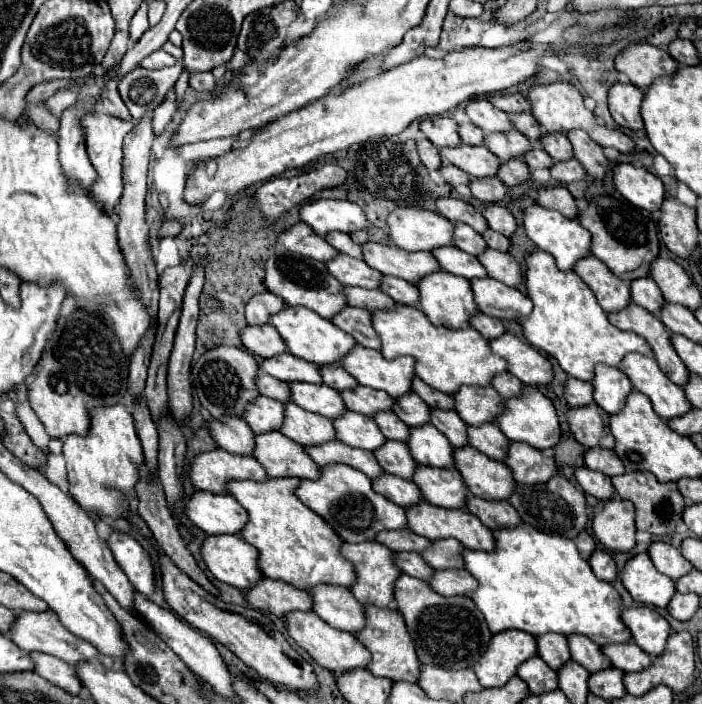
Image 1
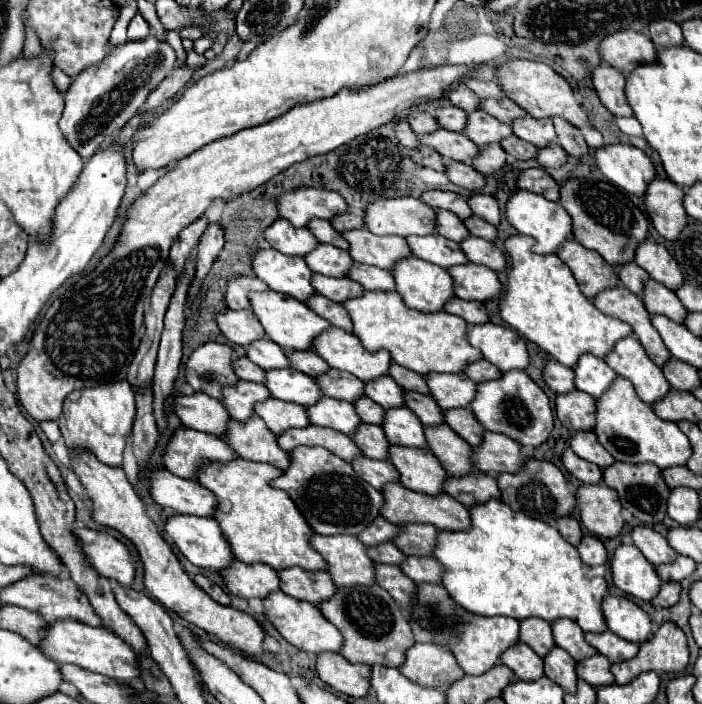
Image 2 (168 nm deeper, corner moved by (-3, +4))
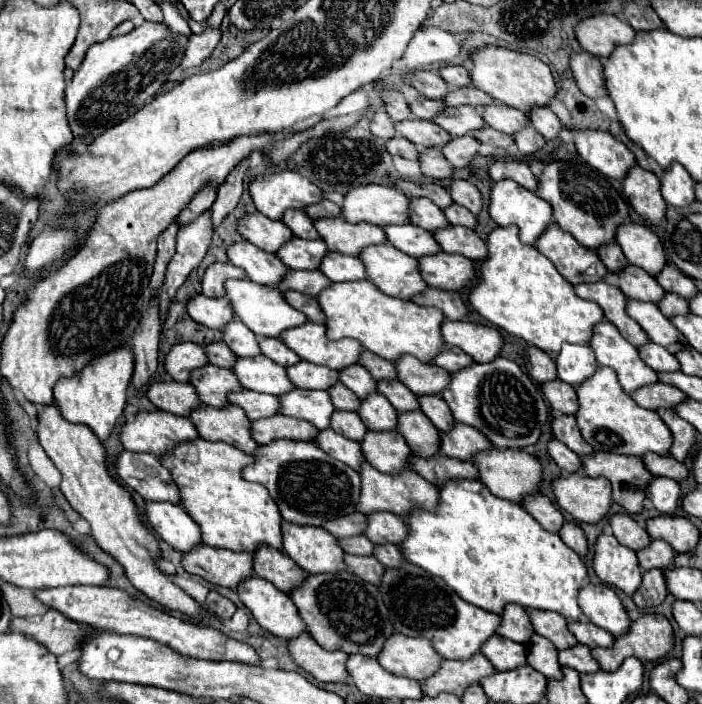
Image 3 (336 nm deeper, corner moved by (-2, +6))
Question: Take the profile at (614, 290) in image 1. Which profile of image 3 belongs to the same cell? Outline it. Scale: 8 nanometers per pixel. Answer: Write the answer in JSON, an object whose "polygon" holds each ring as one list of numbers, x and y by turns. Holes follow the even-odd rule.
{"polygon":[[550,223,550,229,542,233,534,247,540,249,540,253,548,257,558,273,572,285,594,283,608,275,608,269,600,261,598,253,582,247,570,233,562,231,556,223]]}

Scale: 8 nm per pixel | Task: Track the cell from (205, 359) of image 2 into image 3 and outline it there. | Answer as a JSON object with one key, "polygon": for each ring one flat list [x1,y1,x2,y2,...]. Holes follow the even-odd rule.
{"polygon":[[178,343,164,355,164,369,178,383,188,383,190,371,206,363,204,349,194,343]]}

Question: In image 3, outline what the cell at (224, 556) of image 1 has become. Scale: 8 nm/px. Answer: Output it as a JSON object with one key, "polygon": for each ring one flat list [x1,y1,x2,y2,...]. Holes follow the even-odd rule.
{"polygon":[[148,501,144,515,152,531,178,551,190,551,192,547,202,543,200,527,190,519,190,515,186,515,180,505,168,501]]}

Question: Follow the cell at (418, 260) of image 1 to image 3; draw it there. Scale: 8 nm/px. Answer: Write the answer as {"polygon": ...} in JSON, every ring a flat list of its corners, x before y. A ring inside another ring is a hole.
{"polygon":[[320,217,314,219,314,227,320,233,320,239,326,243,328,251,338,251,344,255,358,255,368,245,386,243,386,235,376,225,350,225,342,217]]}

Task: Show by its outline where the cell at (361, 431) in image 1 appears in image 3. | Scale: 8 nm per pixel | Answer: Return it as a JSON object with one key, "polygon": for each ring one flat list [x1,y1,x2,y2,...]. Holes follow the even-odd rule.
{"polygon":[[292,389,290,393,282,393,278,397,280,413,304,419,312,423,316,429,328,429,330,417,334,413,334,405,326,391,310,391,310,389]]}

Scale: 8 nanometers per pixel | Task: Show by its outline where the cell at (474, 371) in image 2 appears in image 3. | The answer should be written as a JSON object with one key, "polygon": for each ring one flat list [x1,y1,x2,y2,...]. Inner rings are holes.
{"polygon":[[444,347,442,353,438,353,438,357,434,357,434,365,446,369,446,371,458,371,462,367,468,367,472,361,470,355,462,353,462,349,456,349,456,347]]}

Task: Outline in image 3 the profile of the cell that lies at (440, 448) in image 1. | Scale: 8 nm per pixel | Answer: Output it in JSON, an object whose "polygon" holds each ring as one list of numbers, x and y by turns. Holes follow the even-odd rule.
{"polygon":[[370,393,370,397,364,397,356,413,366,423,366,427,372,431,394,431,396,429,398,411,380,393]]}

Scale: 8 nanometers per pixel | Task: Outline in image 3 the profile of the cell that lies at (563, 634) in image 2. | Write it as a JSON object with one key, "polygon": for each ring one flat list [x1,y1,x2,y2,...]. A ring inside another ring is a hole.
{"polygon":[[528,609,530,615,530,623,534,627,534,631,542,637,546,637,548,641,552,641,552,645,556,649,568,649,572,645,576,645,578,641,574,639,574,635,568,631,566,627,566,619,558,613,538,613,538,609]]}

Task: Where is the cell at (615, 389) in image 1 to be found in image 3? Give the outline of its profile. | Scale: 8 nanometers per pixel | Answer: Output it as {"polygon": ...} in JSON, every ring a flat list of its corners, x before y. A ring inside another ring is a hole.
{"polygon":[[562,345,562,351,554,355,554,363,558,369,558,379,570,385,580,385,584,379,592,377,598,363,590,347,586,345]]}

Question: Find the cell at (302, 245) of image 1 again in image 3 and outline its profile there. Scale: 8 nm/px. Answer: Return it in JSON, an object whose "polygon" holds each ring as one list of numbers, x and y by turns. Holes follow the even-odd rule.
{"polygon":[[254,211,254,213,246,213,238,225,236,231,250,241,252,245,268,251,268,253,276,253,282,243,286,243,288,239,292,239,290,229,282,223,282,221,274,221,268,219,266,215]]}

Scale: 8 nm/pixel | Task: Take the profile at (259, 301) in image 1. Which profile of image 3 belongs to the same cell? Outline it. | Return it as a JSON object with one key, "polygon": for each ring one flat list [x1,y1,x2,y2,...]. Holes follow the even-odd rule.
{"polygon":[[212,263,202,277,202,293,206,297,222,297,226,279,246,279,246,273,230,263]]}

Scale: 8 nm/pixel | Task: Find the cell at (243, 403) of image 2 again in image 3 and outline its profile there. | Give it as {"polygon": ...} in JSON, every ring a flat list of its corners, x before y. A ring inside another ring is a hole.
{"polygon":[[204,365,204,367,192,369,188,383,196,389,196,395,200,397,200,401,204,405,212,405,212,407,228,405,226,395,230,391,242,389,242,385,236,381,236,377,230,369,222,369,222,367,214,367,214,365]]}

